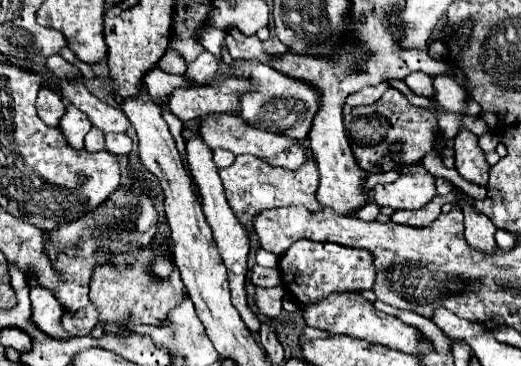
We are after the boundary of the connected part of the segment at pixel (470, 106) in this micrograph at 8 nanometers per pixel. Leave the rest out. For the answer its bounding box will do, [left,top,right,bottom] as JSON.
[433,76,479,114]

